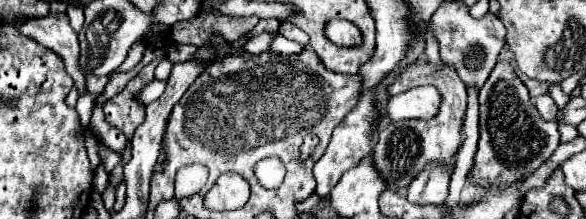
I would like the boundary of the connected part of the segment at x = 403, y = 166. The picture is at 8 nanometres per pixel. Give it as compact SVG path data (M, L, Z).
M428 60L424 62L414 62L408 70L404 70L396 77L395 82L388 88L390 96L400 94L408 88L414 88L418 85L432 85L440 90L442 96L442 104L440 110L436 114L436 118L430 120L400 120L400 122L390 122L384 124L378 132L378 144L374 148L374 162L378 172L384 176L384 180L388 182L388 186L392 190L404 192L408 188L408 184L412 182L412 178L424 170L426 164L440 160L440 162L448 162L452 156L456 156L458 148L460 148L460 130L462 130L462 122L464 122L464 114L466 114L466 86L460 82L458 74L444 66L444 68L436 68L434 64L430 64Z

